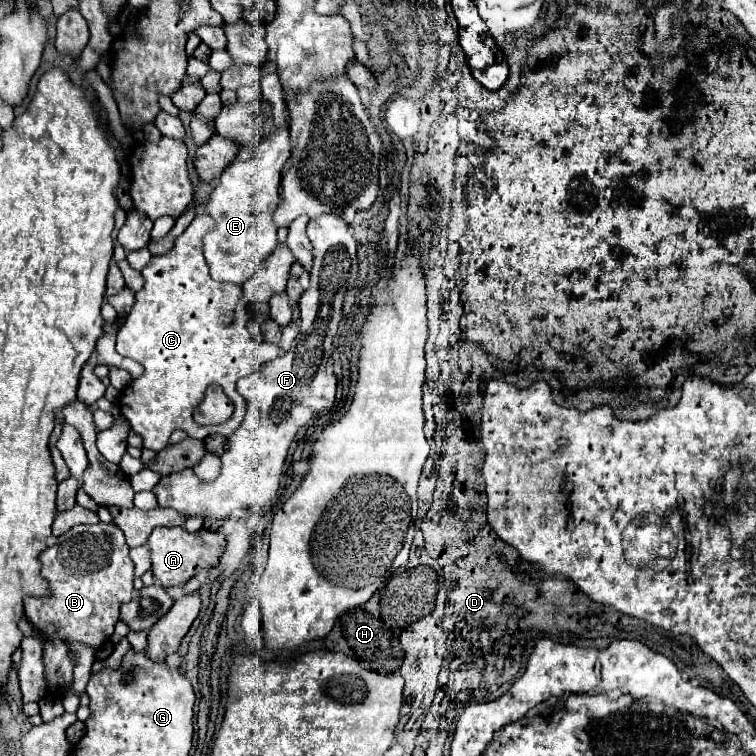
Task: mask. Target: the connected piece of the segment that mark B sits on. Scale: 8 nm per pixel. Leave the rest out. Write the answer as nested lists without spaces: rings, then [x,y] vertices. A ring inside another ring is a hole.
[[[97,523],[97,525],[79,525],[63,533],[55,545],[41,553],[43,577],[51,583],[53,595],[49,599],[27,599],[25,617],[33,627],[51,643],[81,643],[91,649],[101,649],[113,635],[115,623],[119,621],[121,603],[131,601],[135,567],[129,559],[129,547],[125,545],[125,535],[115,523]]]

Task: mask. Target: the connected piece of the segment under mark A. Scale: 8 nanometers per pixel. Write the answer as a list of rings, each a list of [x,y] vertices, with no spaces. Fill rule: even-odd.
[[[155,527],[147,543],[151,547],[153,575],[163,587],[185,585],[191,577],[195,577],[205,567],[217,567],[227,545],[221,531],[199,529],[197,533],[189,533],[183,527]]]

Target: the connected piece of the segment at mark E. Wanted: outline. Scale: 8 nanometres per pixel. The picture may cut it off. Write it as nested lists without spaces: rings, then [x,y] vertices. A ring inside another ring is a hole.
[[[277,73],[271,75],[263,75],[261,77],[261,87],[263,87],[263,97],[271,103],[273,107],[273,117],[275,117],[275,127],[277,131],[273,131],[269,137],[263,137],[263,141],[255,147],[255,153],[251,159],[243,161],[243,163],[229,163],[225,167],[225,171],[221,173],[221,177],[213,179],[211,185],[215,183],[213,191],[209,193],[209,199],[205,201],[205,215],[209,215],[215,221],[215,227],[203,237],[203,255],[211,267],[211,277],[215,281],[221,283],[237,283],[243,285],[251,273],[259,267],[259,261],[267,259],[267,253],[271,253],[271,249],[275,249],[277,245],[277,227],[273,223],[273,213],[277,209],[279,203],[279,183],[281,183],[281,169],[287,163],[287,159],[291,157],[291,147],[289,147],[289,129],[287,129],[287,111],[285,111],[285,103],[283,103],[283,91],[281,91],[281,83]]]

